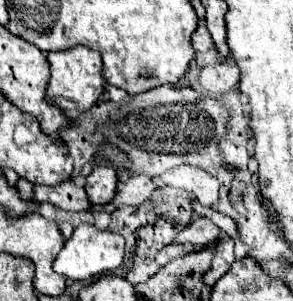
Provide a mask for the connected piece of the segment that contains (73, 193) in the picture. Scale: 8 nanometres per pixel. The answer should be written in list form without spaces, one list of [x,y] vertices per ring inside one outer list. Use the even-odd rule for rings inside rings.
[[[70,179],[56,187],[36,187],[36,201],[50,201],[64,211],[90,211],[92,203],[84,187],[76,187]]]

